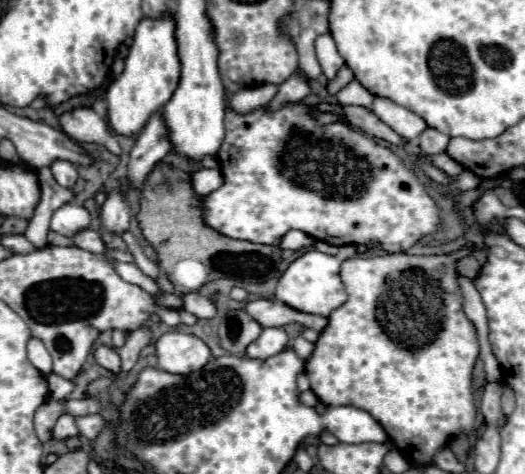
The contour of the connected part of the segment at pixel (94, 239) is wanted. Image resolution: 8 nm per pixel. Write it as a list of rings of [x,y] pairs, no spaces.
[[[81,229],[81,231],[77,231],[77,233],[71,237],[71,241],[73,241],[77,247],[87,249],[87,251],[91,249],[91,251],[95,251],[95,253],[99,253],[101,249],[105,249],[99,233],[95,233],[93,229]]]

